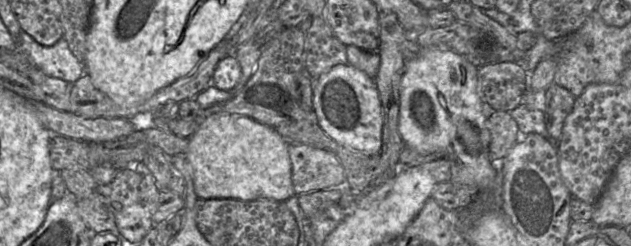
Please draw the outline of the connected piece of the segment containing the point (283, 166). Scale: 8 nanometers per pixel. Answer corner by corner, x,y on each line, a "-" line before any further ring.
218,112
207,117
189,137
184,155
192,166
199,199
266,198
285,202
295,194
288,146
273,127
244,115

